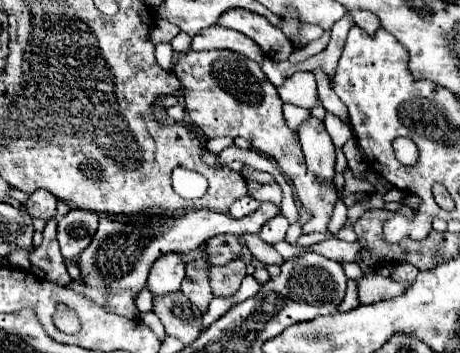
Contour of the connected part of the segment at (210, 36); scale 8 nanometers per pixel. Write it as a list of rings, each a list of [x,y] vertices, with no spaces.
[[[207,27],[203,31],[199,31],[193,41],[191,41],[191,49],[193,51],[209,51],[209,49],[231,49],[235,53],[241,53],[245,57],[263,63],[265,54],[260,47],[249,39],[247,35],[233,31],[233,29],[225,29],[225,27]]]

